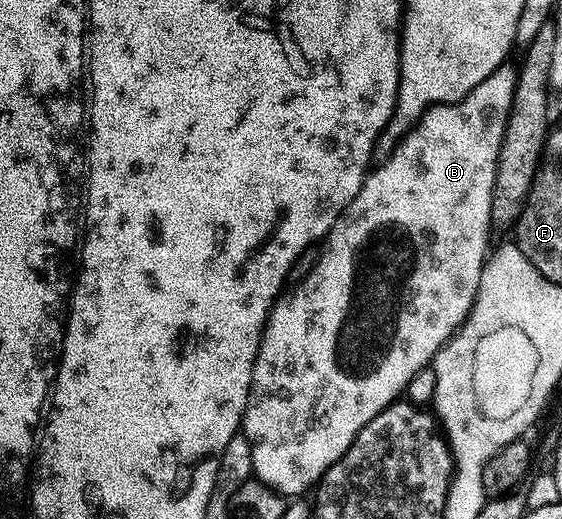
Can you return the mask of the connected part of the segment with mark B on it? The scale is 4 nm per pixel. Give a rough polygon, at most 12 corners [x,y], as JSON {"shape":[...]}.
{"shape":[[518,83],[432,106],[263,329],[254,477],[312,493],[463,329]]}

